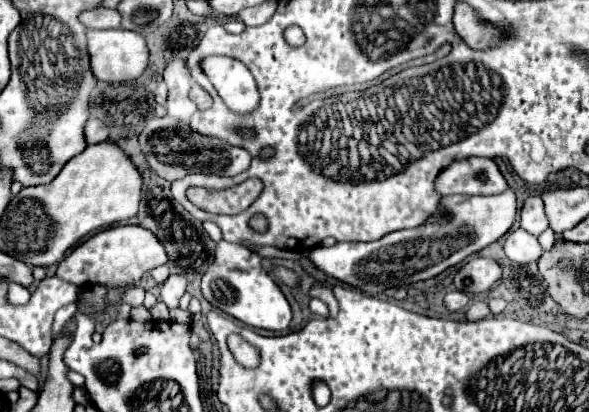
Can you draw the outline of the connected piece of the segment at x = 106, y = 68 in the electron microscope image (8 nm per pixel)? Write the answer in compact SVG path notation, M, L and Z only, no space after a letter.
M123 28L115 30L89 30L87 32L87 46L89 46L89 56L91 56L91 66L93 74L97 80L105 82L127 82L133 78L139 78L147 64L149 64L149 50L141 34L129 32Z

